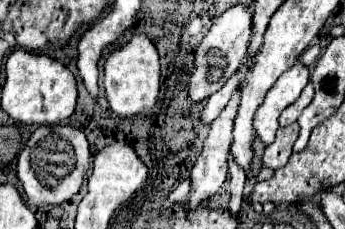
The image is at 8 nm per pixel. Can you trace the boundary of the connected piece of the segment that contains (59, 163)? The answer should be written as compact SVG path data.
M41 125L27 139L17 161L17 177L23 185L29 205L61 205L81 187L89 169L89 143L83 131L69 125Z

